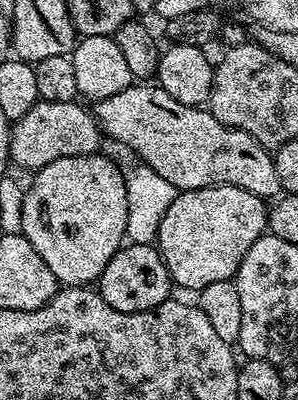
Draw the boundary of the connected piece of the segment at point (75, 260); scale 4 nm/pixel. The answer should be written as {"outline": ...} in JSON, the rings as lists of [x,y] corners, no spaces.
{"outline":[[[105,154],[58,158],[50,166],[35,173],[32,185],[27,185],[22,202],[21,233],[38,250],[42,262],[54,270],[57,281],[64,286],[88,286],[99,281],[102,270],[125,243],[126,182],[125,173]]]}

